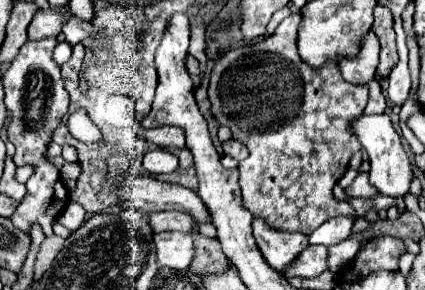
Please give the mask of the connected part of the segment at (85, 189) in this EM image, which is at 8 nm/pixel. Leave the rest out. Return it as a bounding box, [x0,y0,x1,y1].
[52,119,116,213]

